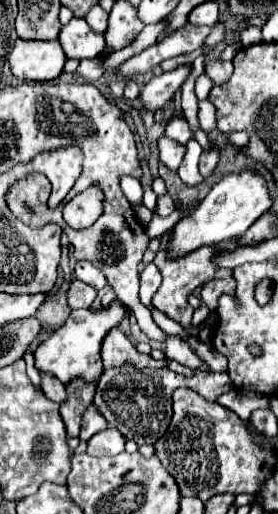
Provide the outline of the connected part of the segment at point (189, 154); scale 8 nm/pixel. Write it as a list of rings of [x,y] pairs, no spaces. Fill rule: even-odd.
[[[191,138],[191,140],[187,142],[185,158],[183,158],[183,162],[181,162],[179,170],[177,170],[177,174],[181,176],[181,180],[183,180],[187,186],[197,186],[197,184],[203,180],[201,174],[199,174],[199,170],[197,170],[201,152],[203,152],[203,148],[199,146],[199,142],[197,142],[195,138]]]

